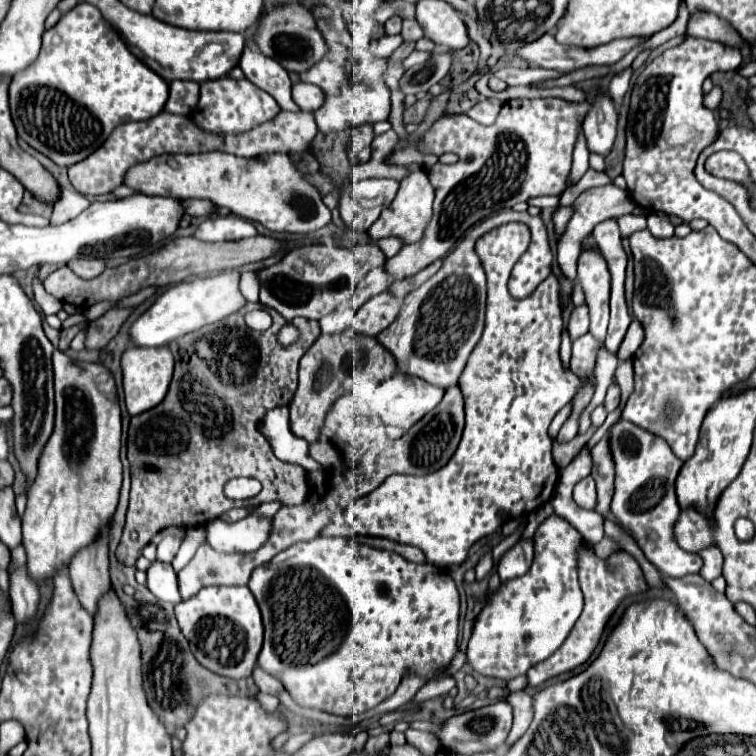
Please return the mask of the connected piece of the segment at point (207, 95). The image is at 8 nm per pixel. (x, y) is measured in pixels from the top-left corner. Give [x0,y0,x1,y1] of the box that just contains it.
[191,75,281,137]

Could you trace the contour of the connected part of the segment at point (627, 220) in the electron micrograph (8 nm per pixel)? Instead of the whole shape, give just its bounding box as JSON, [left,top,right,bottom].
[619,215,647,237]

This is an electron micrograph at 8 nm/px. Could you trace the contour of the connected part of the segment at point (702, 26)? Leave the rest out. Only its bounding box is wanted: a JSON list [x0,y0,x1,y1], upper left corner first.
[687,13,749,57]

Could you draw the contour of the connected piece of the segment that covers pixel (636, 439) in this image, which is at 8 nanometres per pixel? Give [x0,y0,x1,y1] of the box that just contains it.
[611,421,703,577]

